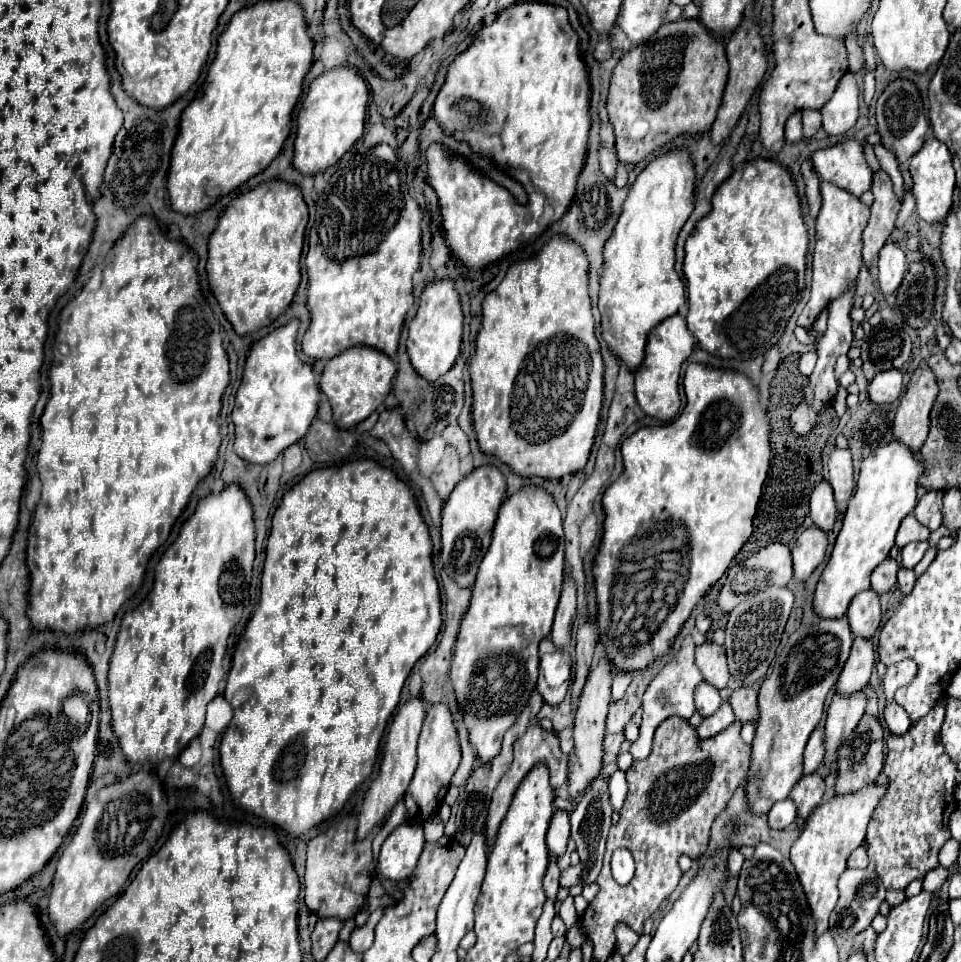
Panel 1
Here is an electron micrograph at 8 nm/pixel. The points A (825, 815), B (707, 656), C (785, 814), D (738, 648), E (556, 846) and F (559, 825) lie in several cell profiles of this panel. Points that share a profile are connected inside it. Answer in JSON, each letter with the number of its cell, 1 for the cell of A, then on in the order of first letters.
{"A":1,"B":2,"C":3,"D":4,"E":5,"F":5}

